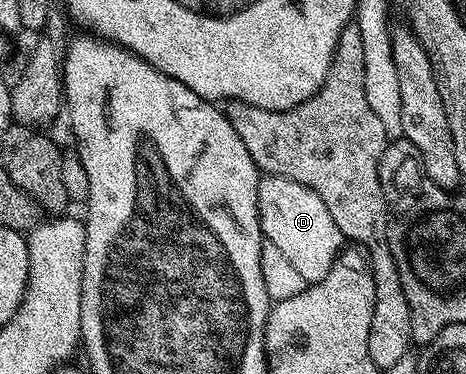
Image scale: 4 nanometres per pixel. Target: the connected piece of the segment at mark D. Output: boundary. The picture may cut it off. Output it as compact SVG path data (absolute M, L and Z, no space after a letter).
M264 175L259 182L259 225L263 239L277 246L289 263L298 270L301 278L314 282L325 278L345 244L333 214L325 210L325 202L313 190L301 182L293 182L287 176Z

